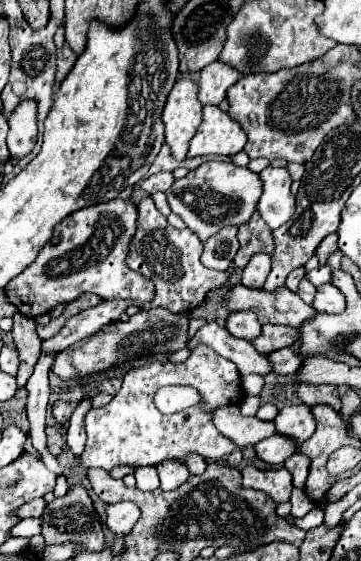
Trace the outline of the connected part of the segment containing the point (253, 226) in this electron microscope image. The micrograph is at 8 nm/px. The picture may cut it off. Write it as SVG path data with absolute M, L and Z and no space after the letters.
M252 213L252 219L244 225L240 225L238 241L240 241L240 251L234 257L234 263L238 267L244 267L250 261L250 257L256 253L262 253L262 251L272 253L274 251L272 231L258 213Z

